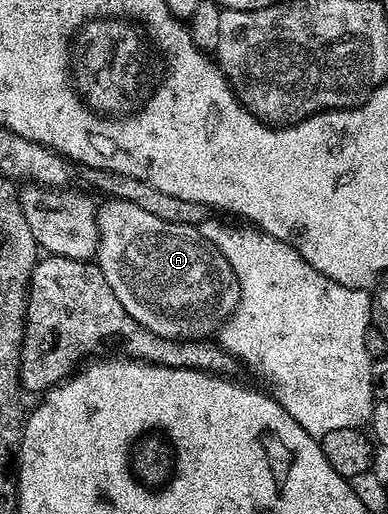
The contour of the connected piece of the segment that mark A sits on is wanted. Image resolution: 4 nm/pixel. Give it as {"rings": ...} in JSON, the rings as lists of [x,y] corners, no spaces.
{"rings":[[[120,200],[106,203],[97,212],[99,244],[95,261],[103,276],[107,276],[111,292],[119,296],[119,304],[123,304],[127,314],[154,335],[180,342],[212,339],[226,320],[237,312],[241,299],[237,277],[223,252],[211,245],[196,226],[159,220],[159,216],[151,216],[151,212],[139,208],[139,204]]]}

